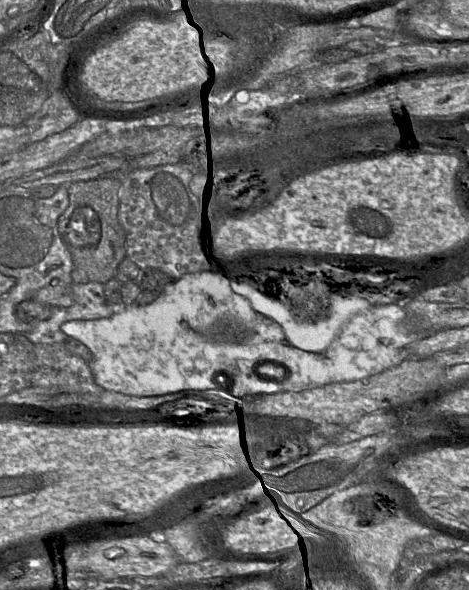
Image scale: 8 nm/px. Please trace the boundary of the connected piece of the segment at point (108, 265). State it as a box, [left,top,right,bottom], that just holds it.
[57,178,124,285]

